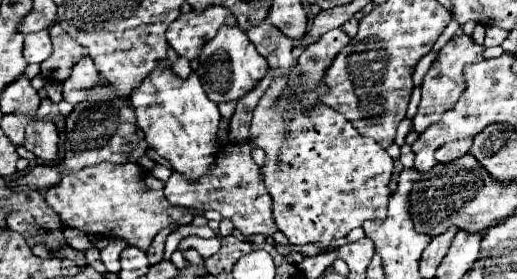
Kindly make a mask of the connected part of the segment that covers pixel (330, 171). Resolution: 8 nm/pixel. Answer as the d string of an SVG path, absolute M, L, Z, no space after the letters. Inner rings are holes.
M268 21L250 25L246 35L276 71L274 83L254 109L250 137L256 147L266 151L262 179L274 201L272 211L278 229L290 243L320 243L326 247L348 235L348 231L362 227L366 219L380 221L386 217L386 201L390 197L388 181L392 175L392 157L386 149L362 137L346 117L326 105L316 105L308 113L302 113L290 93L280 97L286 89L286 77L296 65L292 57L292 39ZM294 119L300 119L300 127L284 125Z

